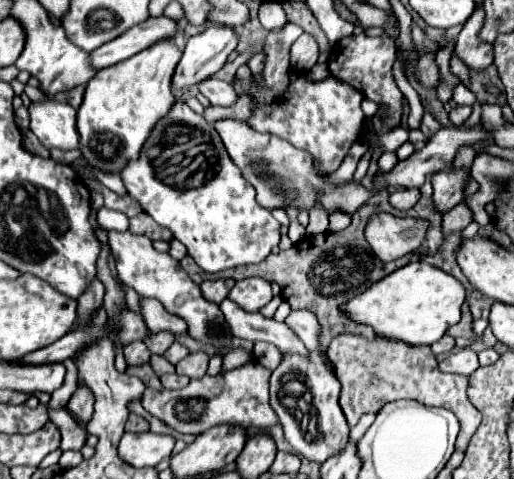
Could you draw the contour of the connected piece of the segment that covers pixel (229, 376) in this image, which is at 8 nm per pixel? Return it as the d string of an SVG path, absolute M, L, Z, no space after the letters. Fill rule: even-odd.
M250 360L242 368L224 372L216 378L204 376L202 380L192 380L182 390L152 390L146 388L142 406L146 412L150 412L154 418L164 422L166 426L174 428L182 434L202 434L212 426L218 424L238 424L244 428L256 428L256 430L268 430L278 422L276 412L272 410L268 402L268 380L270 370L264 368L260 362Z

